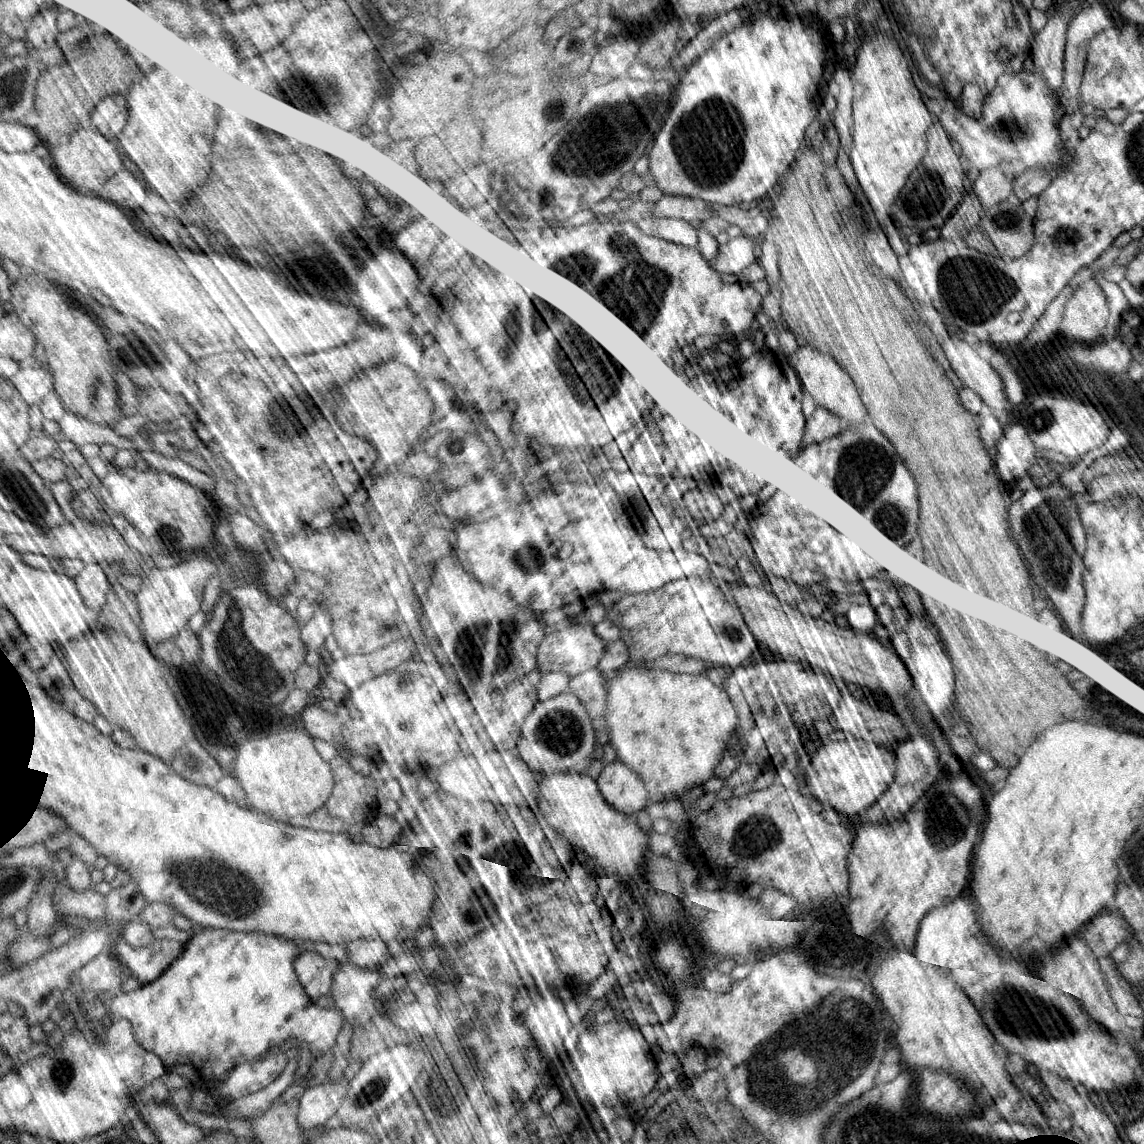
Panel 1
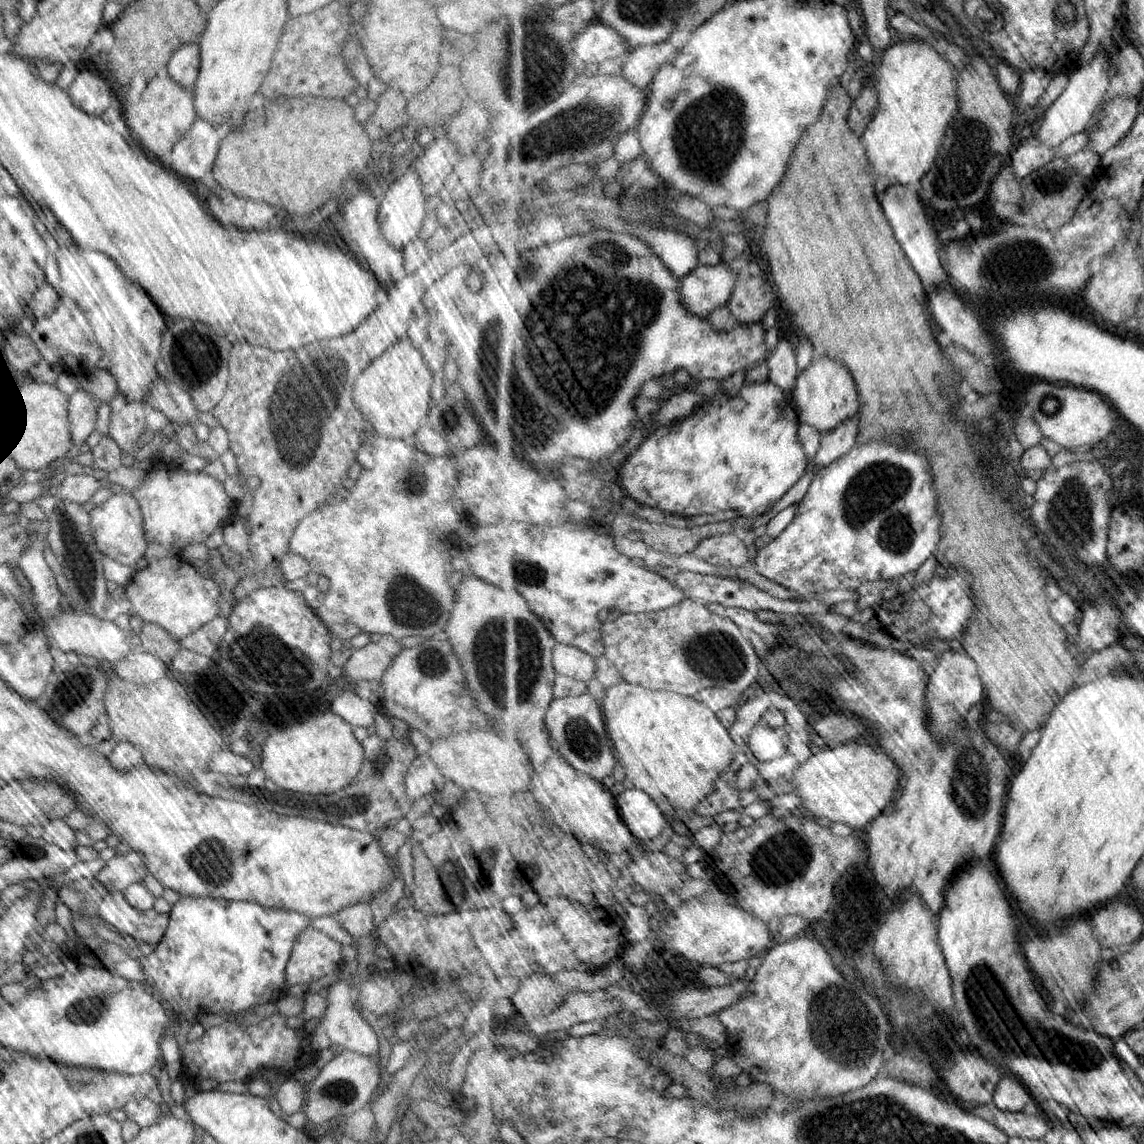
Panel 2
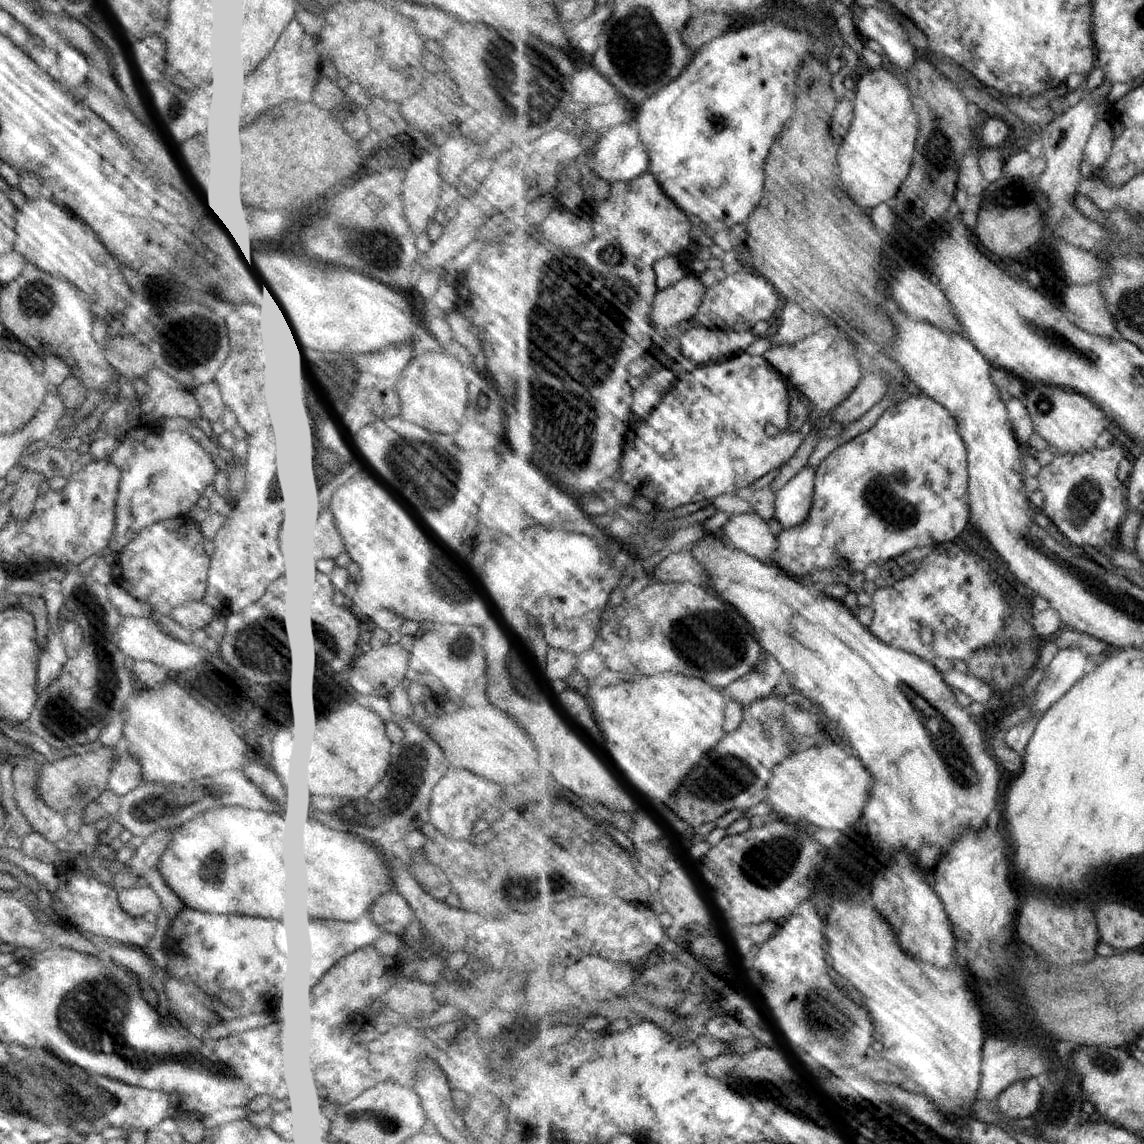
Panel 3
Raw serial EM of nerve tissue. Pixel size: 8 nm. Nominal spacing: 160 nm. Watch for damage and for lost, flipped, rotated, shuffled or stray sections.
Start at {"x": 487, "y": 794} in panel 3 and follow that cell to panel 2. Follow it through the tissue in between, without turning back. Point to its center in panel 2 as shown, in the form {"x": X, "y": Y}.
{"x": 422, "y": 780}

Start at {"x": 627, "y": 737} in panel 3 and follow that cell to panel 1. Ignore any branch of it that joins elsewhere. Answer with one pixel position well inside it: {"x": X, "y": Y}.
{"x": 678, "y": 728}

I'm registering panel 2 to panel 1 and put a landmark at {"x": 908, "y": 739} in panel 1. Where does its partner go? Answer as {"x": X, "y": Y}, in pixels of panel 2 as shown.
{"x": 926, "y": 736}

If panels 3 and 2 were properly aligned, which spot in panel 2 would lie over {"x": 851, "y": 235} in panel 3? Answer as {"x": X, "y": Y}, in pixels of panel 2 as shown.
{"x": 860, "y": 219}

